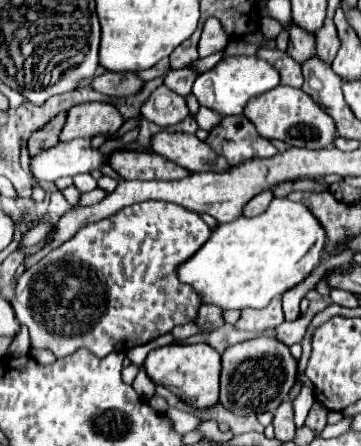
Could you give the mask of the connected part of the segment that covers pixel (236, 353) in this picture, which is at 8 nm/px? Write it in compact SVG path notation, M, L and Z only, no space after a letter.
M257 336L225 348L221 354L219 404L237 416L273 412L295 384L297 362L289 348L271 336Z

